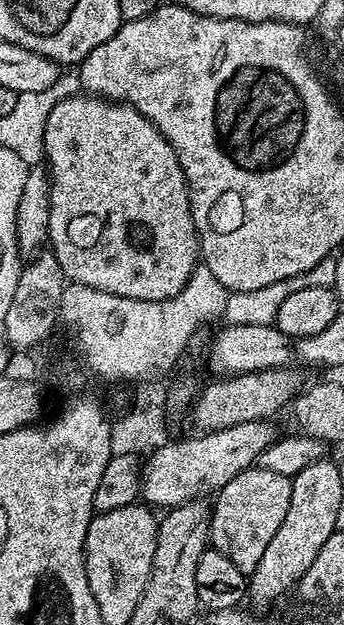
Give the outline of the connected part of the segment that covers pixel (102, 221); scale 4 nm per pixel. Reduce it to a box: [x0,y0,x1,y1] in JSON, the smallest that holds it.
[44,94,201,300]

